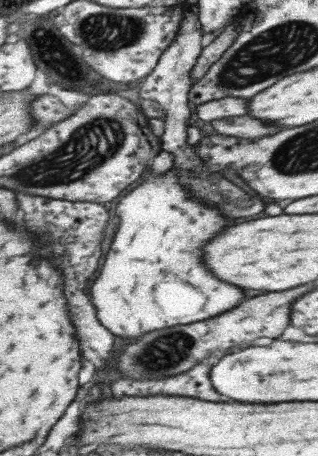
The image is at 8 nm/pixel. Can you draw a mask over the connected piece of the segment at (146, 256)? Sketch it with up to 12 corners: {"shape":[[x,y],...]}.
{"shape":[[176,169],[120,199],[90,287],[136,341],[238,305],[198,259],[228,219]]}

